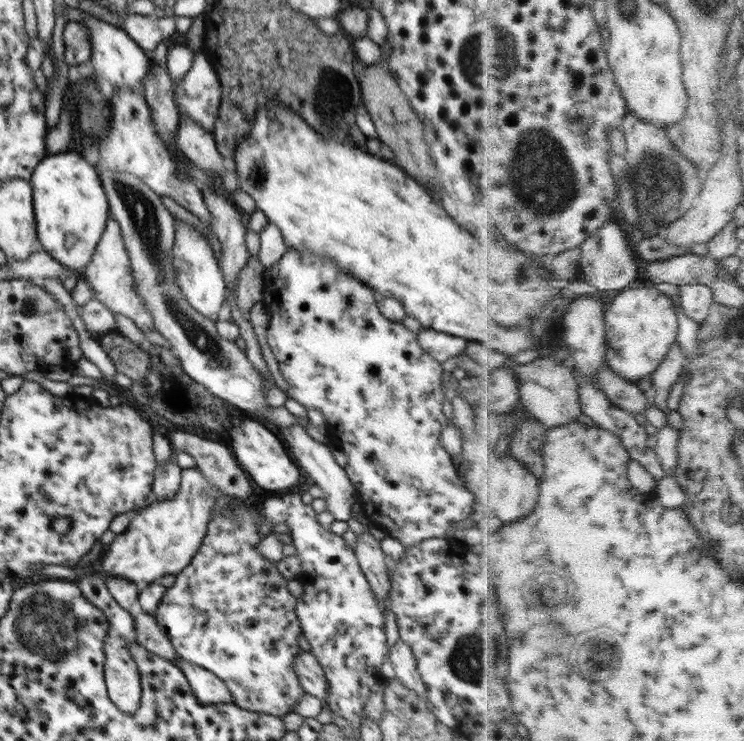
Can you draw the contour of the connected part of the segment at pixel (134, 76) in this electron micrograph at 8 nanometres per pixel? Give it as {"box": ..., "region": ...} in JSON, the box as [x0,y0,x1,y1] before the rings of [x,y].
{"box":[81,17,153,90],"region":[[[87,17],[81,21],[88,29],[90,42],[92,42],[92,55],[90,55],[90,64],[95,68],[98,78],[106,78],[114,88],[132,87],[132,89],[144,90],[144,81],[146,75],[150,73],[150,63],[153,60],[149,57],[147,51],[138,46],[122,26],[117,27],[106,23],[97,17]]]}

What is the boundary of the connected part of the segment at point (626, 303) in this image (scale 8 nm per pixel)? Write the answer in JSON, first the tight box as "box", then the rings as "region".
{"box":[606,287,680,384],"region":[[[657,287],[622,291],[606,311],[610,366],[634,384],[652,377],[679,343],[680,311],[676,302]]]}

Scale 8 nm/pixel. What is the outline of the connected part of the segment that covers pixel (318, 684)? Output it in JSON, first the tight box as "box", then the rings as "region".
{"box":[294,650,329,701],"region":[[[300,650],[300,654],[294,660],[294,671],[298,673],[298,679],[305,693],[322,701],[326,699],[329,694],[329,683],[322,665],[310,651]]]}

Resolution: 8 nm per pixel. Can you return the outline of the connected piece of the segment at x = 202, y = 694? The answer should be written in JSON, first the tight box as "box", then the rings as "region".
{"box":[175,659,233,704],"region":[[[176,659],[175,664],[187,678],[196,698],[205,704],[233,704],[232,696],[220,678],[216,674],[192,664],[186,659]]]}

